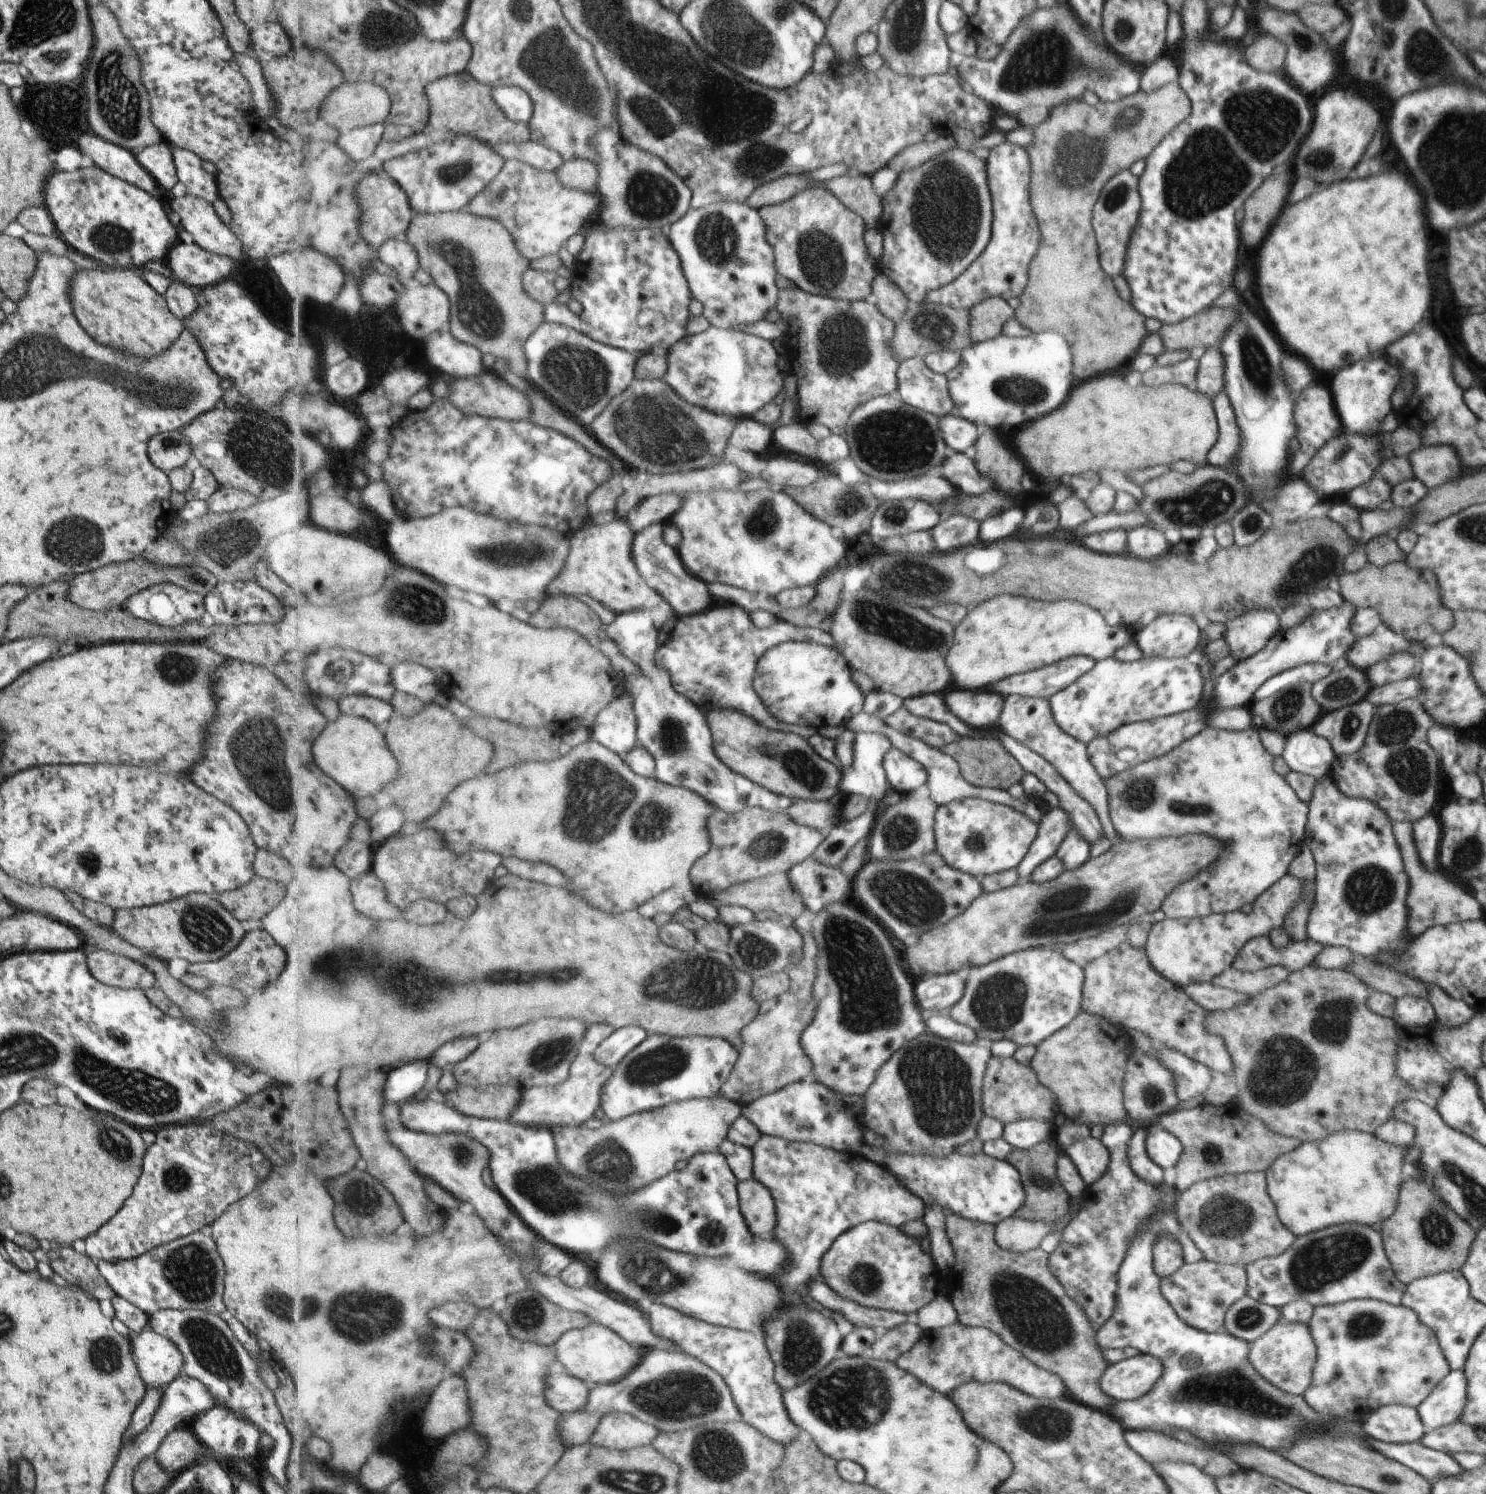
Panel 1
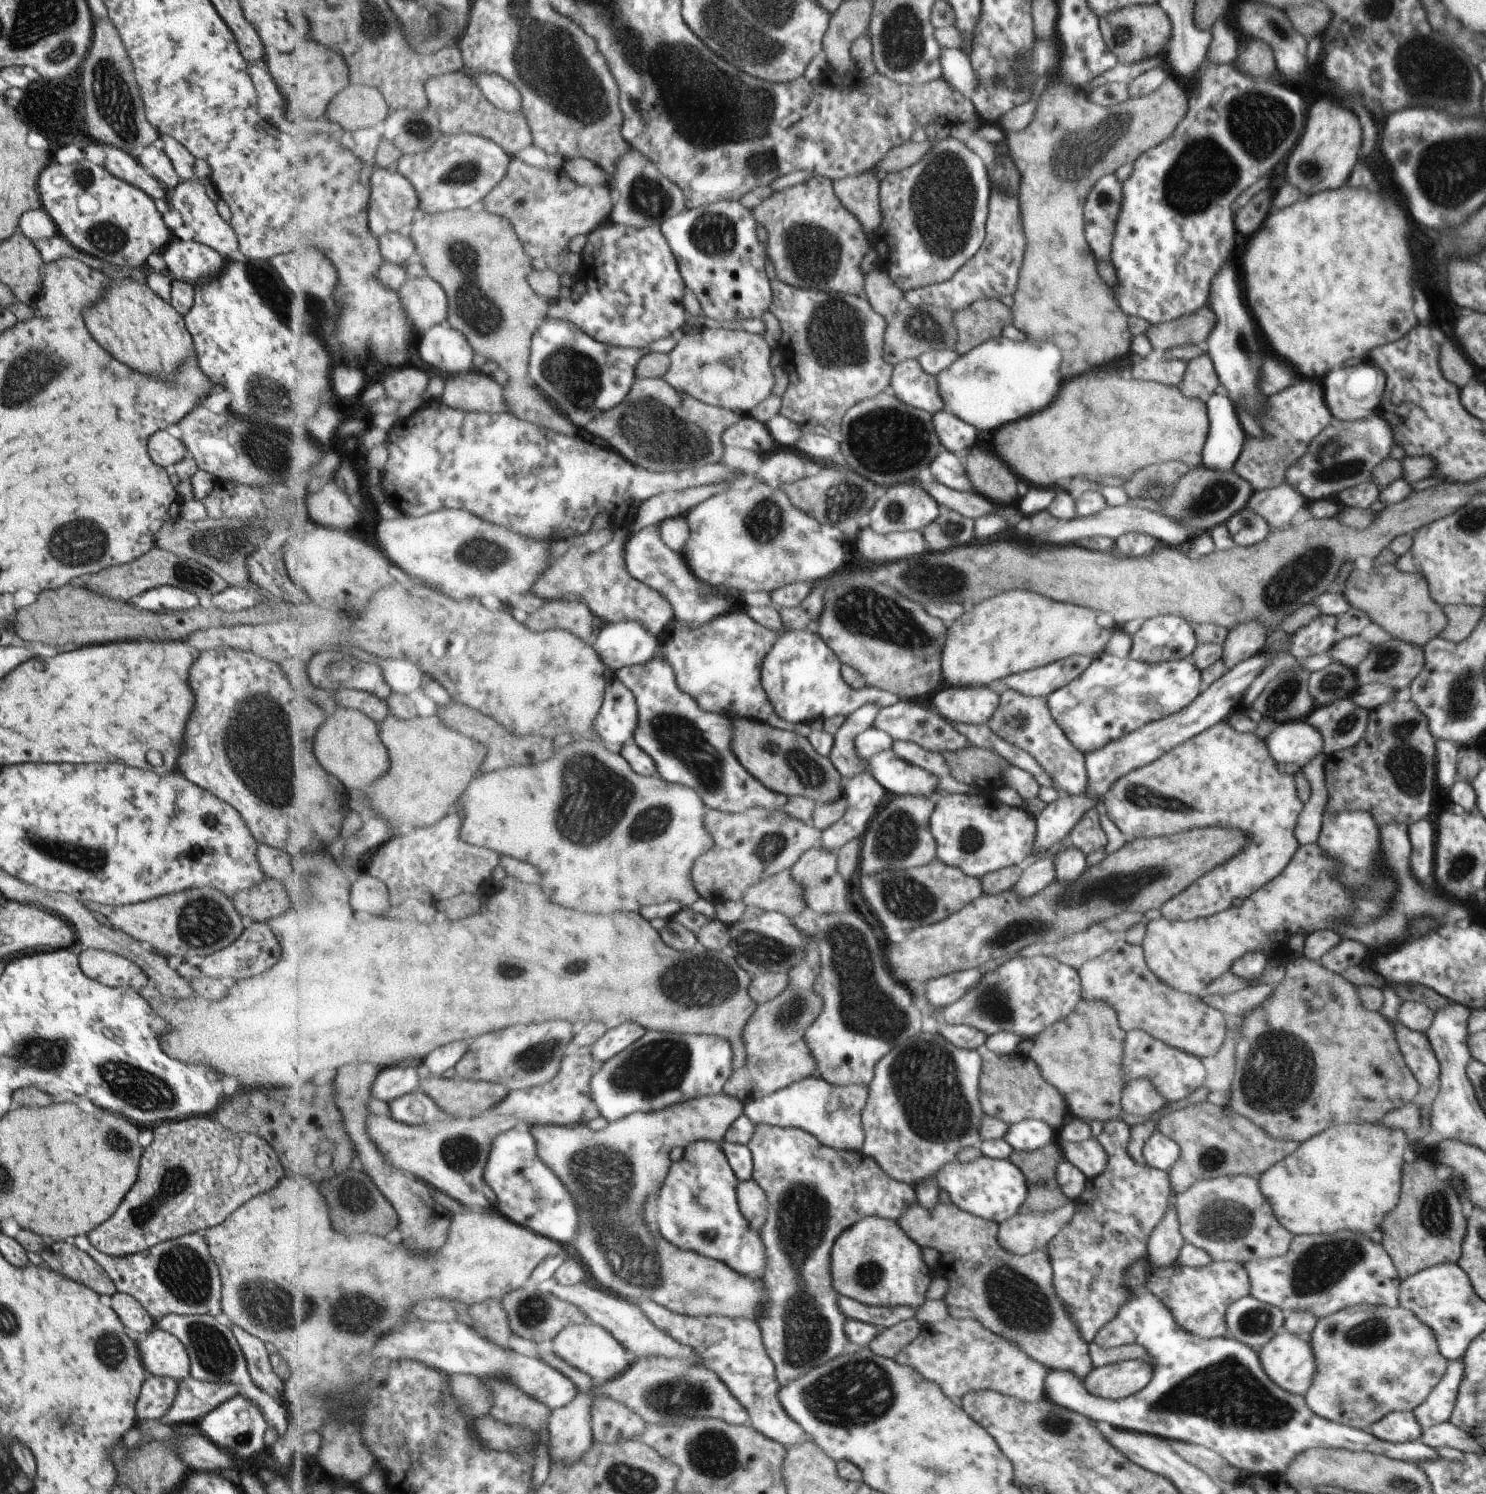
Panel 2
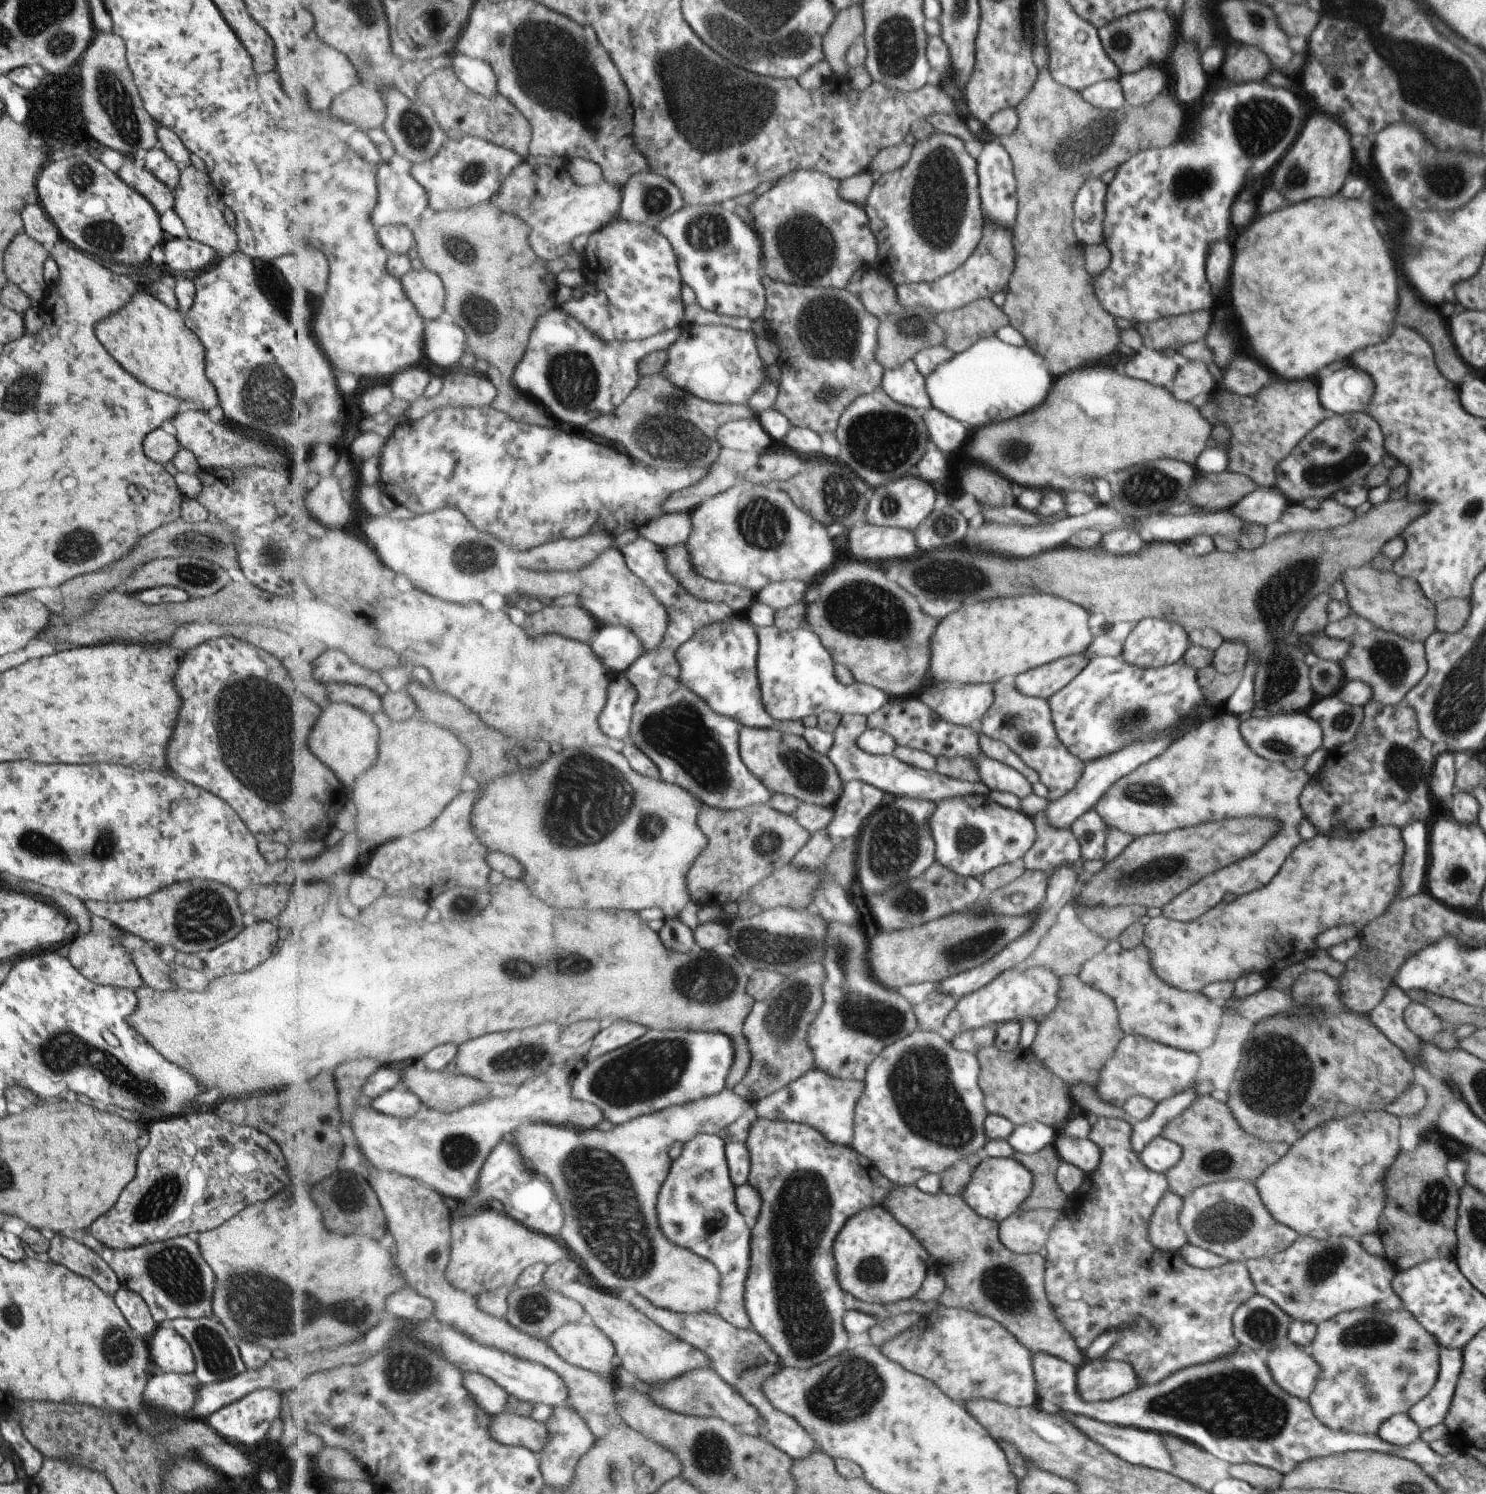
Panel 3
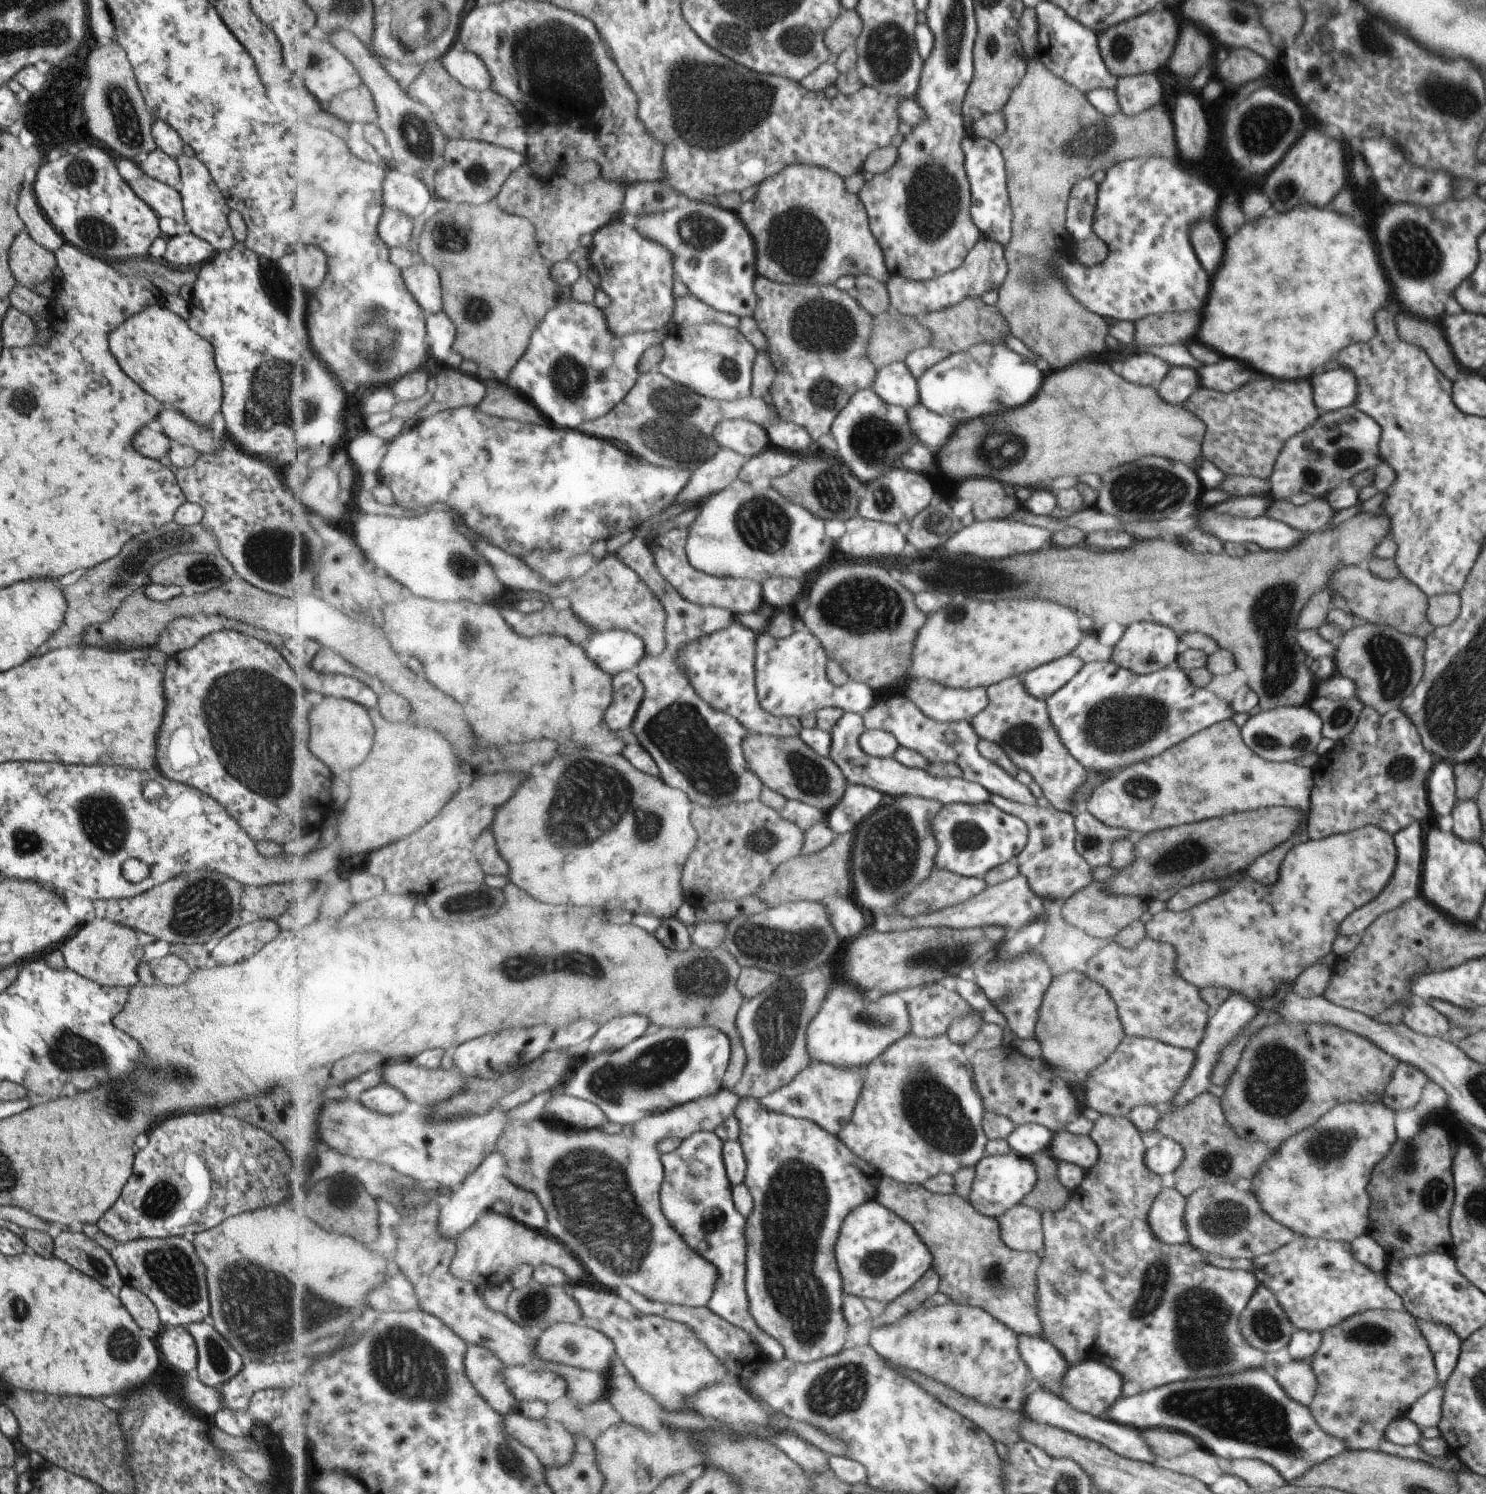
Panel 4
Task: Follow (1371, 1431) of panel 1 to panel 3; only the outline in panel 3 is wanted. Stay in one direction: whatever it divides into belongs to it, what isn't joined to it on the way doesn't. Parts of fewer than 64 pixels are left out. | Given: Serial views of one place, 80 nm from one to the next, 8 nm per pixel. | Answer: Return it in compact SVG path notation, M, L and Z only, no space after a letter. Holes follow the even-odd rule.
M1406 1413L1391 1416L1377 1430L1380 1440L1397 1447L1408 1446L1413 1440L1420 1437L1420 1432L1420 1428L1415 1425L1415 1422L1411 1421Z

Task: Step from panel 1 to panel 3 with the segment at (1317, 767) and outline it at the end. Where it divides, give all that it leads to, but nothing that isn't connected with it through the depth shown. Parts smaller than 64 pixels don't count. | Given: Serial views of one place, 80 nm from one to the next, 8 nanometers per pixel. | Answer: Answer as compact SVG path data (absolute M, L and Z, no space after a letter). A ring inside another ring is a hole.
M1279 712L1261 718L1253 716L1241 721L1239 730L1245 738L1245 744L1249 744L1257 756L1273 763L1281 763L1293 757L1306 758L1322 747L1321 728L1305 712Z

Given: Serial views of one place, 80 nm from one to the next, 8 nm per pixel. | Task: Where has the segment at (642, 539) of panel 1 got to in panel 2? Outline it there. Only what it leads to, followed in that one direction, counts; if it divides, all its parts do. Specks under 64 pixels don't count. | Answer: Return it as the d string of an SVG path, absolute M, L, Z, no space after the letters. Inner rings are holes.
M645 528L637 532L627 546L628 569L637 580L643 581L651 588L657 589L674 610L674 619L681 625L689 627L710 623L713 619L727 614L731 610L729 600L723 594L711 595L705 584L695 580L687 564L683 564L678 552L663 543L656 528ZM703 594L703 596L701 596Z

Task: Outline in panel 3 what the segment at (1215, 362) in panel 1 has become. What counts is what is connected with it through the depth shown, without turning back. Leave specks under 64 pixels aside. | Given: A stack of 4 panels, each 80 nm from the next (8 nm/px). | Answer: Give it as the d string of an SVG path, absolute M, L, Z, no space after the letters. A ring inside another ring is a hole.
M1180 361L1180 368L1173 376L1171 384L1167 384L1169 392L1177 396L1181 402L1189 402L1193 398L1203 400L1215 386L1213 374L1207 372L1205 364L1198 361Z

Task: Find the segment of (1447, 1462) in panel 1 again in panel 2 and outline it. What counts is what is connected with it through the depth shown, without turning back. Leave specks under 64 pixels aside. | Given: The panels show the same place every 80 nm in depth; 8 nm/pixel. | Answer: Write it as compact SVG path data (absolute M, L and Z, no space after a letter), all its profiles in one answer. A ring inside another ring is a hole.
M1142 1257L1136 1263L1130 1264L1124 1274L1124 1285L1129 1290L1129 1298L1120 1308L1119 1314L1100 1330L1092 1345L1102 1349L1115 1348L1124 1344L1141 1345L1156 1362L1156 1369L1152 1380L1141 1391L1126 1396L1124 1399L1102 1399L1094 1397L1085 1390L1081 1382L1072 1381L1067 1372L1061 1369L1049 1369L1047 1376L1047 1398L1054 1405L1068 1411L1089 1418L1097 1424L1107 1423L1112 1427L1150 1434L1156 1437L1169 1438L1201 1444L1215 1454L1219 1454L1222 1460L1229 1466L1238 1468L1239 1471L1260 1476L1280 1477L1285 1472L1293 1459L1303 1451L1309 1449L1347 1449L1349 1451L1367 1451L1377 1453L1402 1461L1417 1464L1420 1460L1439 1457L1436 1452L1425 1446L1420 1441L1408 1443L1388 1443L1367 1431L1354 1429L1347 1425L1328 1421L1318 1417L1307 1405L1307 1401L1301 1395L1294 1395L1276 1385L1265 1374L1260 1357L1251 1347L1236 1341L1230 1336L1201 1339L1185 1333L1175 1318L1168 1311L1163 1302L1157 1300L1149 1288L1147 1288L1149 1264L1147 1257Z

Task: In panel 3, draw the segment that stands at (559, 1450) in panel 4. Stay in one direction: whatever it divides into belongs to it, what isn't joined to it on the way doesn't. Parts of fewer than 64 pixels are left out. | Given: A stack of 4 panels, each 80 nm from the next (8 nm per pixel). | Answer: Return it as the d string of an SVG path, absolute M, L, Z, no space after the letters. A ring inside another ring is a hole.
M509 1414L497 1415L489 1426L491 1436L505 1446L529 1448L538 1454L549 1440L546 1424L539 1424L532 1418Z

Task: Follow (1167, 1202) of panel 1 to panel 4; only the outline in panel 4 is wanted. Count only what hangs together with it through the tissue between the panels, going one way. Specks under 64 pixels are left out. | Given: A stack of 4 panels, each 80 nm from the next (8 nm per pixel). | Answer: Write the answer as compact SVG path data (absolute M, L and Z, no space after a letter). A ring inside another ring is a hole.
M1101 1113L1099 1118L1093 1122L1093 1128L1088 1136L1099 1146L1098 1162L1085 1171L1086 1174L1080 1187L1072 1190L1073 1197L1069 1200L1068 1207L1061 1208L1061 1212L1041 1211L1044 1214L1044 1242L1040 1251L1041 1262L1038 1269L1040 1290L1037 1295L1037 1310L1039 1310L1040 1320L1046 1329L1045 1336L1047 1336L1048 1342L1065 1358L1066 1367L1090 1359L1116 1369L1124 1378L1124 1388L1119 1393L1119 1398L1120 1396L1139 1395L1141 1392L1148 1392L1151 1388L1158 1388L1177 1380L1207 1378L1208 1375L1223 1376L1224 1373L1237 1374L1241 1370L1264 1368L1265 1353L1249 1346L1239 1332L1239 1316L1257 1286L1256 1276L1247 1270L1216 1268L1215 1265L1207 1264L1201 1258L1201 1251L1188 1244L1169 1246L1169 1244L1161 1244L1161 1240L1157 1240L1155 1234L1152 1233L1151 1226L1148 1225L1148 1212L1156 1197L1163 1190L1161 1177L1144 1164L1140 1132L1131 1121L1125 1117Z

